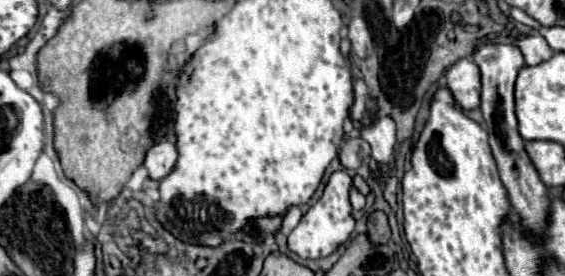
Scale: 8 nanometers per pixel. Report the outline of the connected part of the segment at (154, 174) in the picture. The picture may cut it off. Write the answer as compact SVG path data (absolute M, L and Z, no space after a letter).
M161 140L153 148L149 148L147 160L143 162L143 166L147 168L147 172L153 180L161 180L161 178L169 176L173 172L175 164L177 164L177 148L175 148L175 142L171 142L171 140Z

